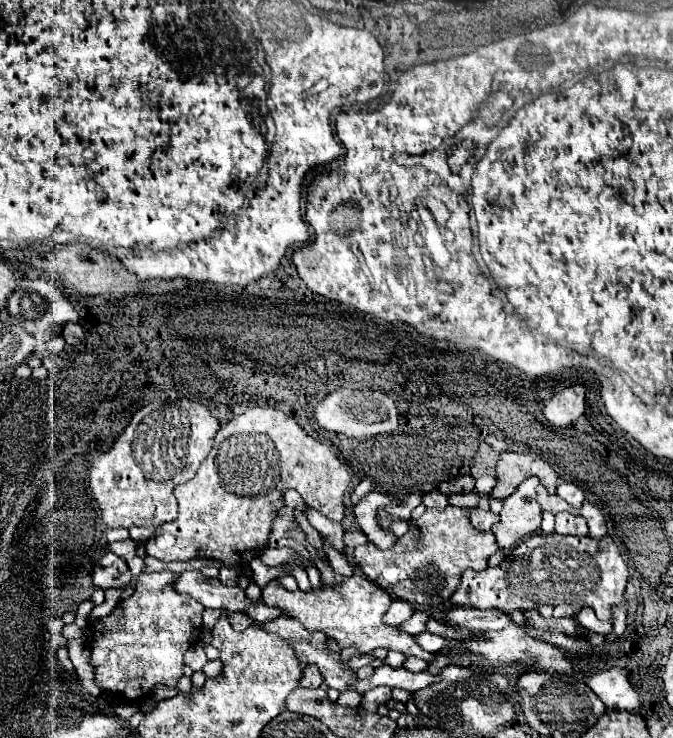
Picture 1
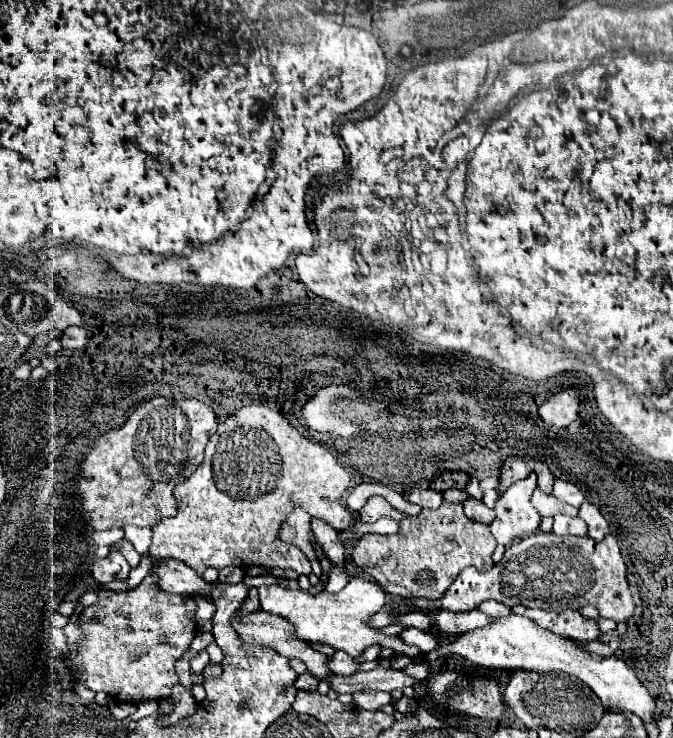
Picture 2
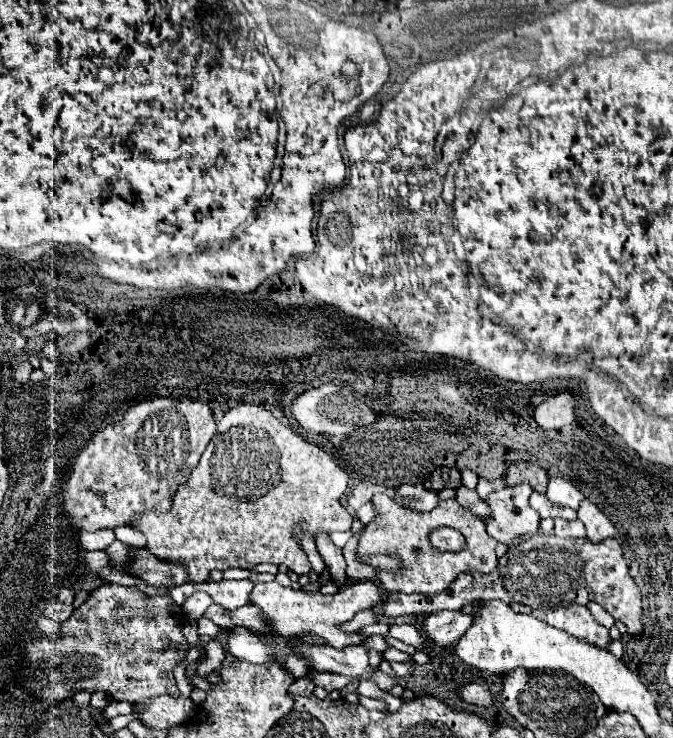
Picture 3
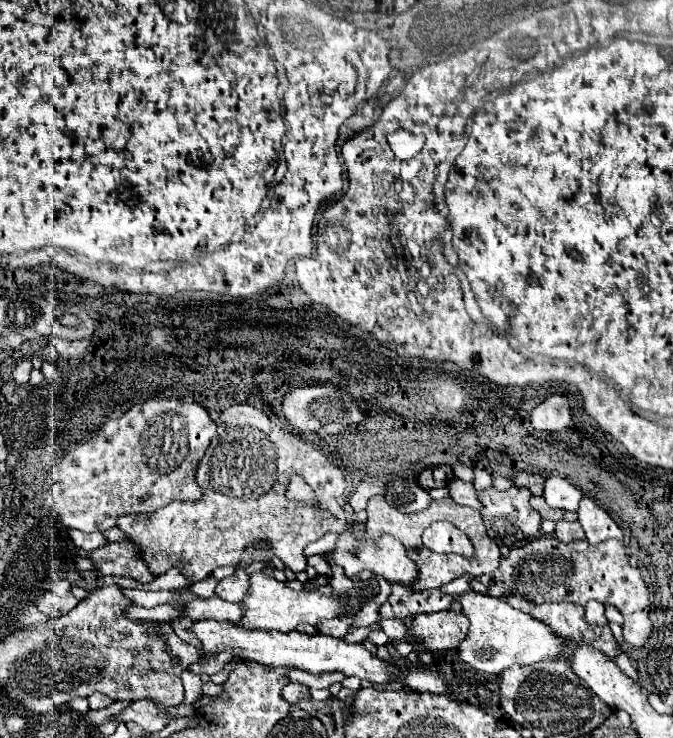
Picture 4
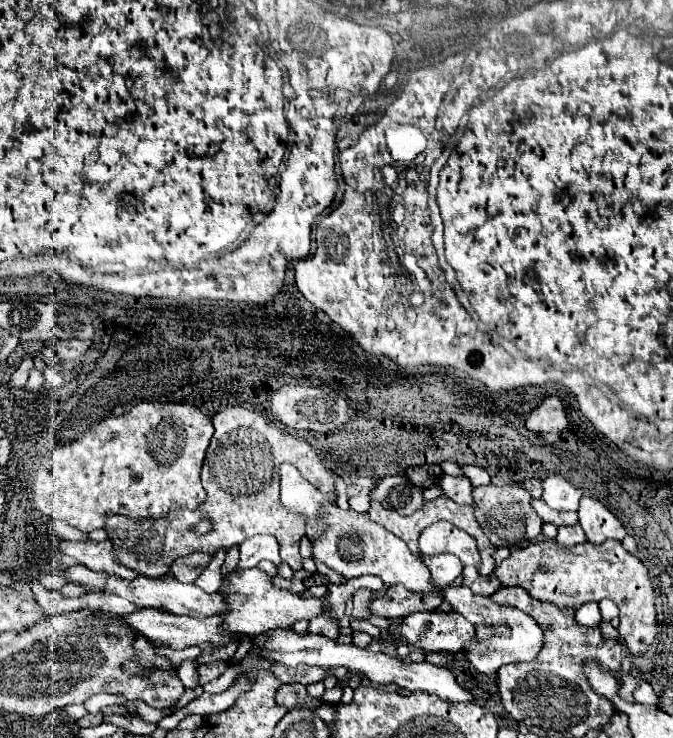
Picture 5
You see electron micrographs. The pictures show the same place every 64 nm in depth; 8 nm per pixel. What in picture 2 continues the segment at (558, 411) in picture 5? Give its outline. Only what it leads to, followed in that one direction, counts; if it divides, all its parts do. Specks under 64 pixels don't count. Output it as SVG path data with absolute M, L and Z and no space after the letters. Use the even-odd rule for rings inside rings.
M562 390L562 392L554 394L550 400L546 400L538 408L538 412L548 426L564 428L578 418L578 406L580 406L580 400L578 400L576 392L574 390Z

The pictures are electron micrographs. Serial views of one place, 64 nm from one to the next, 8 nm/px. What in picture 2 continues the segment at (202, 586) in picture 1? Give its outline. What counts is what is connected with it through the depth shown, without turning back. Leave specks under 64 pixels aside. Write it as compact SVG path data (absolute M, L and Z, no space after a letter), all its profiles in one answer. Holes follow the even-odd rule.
M152 558L150 576L158 580L158 588L162 592L172 592L172 594L190 592L192 596L210 598L210 592L208 592L210 584L202 576L192 572L190 566L186 566L176 558L170 558L170 560Z

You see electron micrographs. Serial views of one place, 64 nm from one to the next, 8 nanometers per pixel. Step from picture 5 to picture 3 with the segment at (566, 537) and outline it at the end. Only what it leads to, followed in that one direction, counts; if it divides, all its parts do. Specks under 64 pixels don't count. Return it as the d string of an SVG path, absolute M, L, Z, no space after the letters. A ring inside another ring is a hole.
M554 520L554 534L560 538L584 538L586 530L580 520Z

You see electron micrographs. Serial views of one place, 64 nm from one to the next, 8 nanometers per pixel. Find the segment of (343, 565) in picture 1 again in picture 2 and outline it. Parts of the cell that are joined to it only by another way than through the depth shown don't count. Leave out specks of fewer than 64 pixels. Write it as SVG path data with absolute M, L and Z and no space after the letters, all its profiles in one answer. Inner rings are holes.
M332 568L329 573L328 582L324 588L324 591L329 593L337 593L348 583L348 574L346 570L338 570L338 568Z

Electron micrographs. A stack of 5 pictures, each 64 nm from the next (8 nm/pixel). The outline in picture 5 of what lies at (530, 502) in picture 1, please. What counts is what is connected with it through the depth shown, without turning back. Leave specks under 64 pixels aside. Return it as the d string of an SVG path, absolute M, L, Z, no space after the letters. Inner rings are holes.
M508 484L508 486L478 486L472 490L474 498L474 516L484 528L484 534L490 538L494 546L506 546L506 548L518 548L518 544L528 544L532 540L538 540L542 534L542 518L534 512L530 504L528 490L522 488L522 484Z

